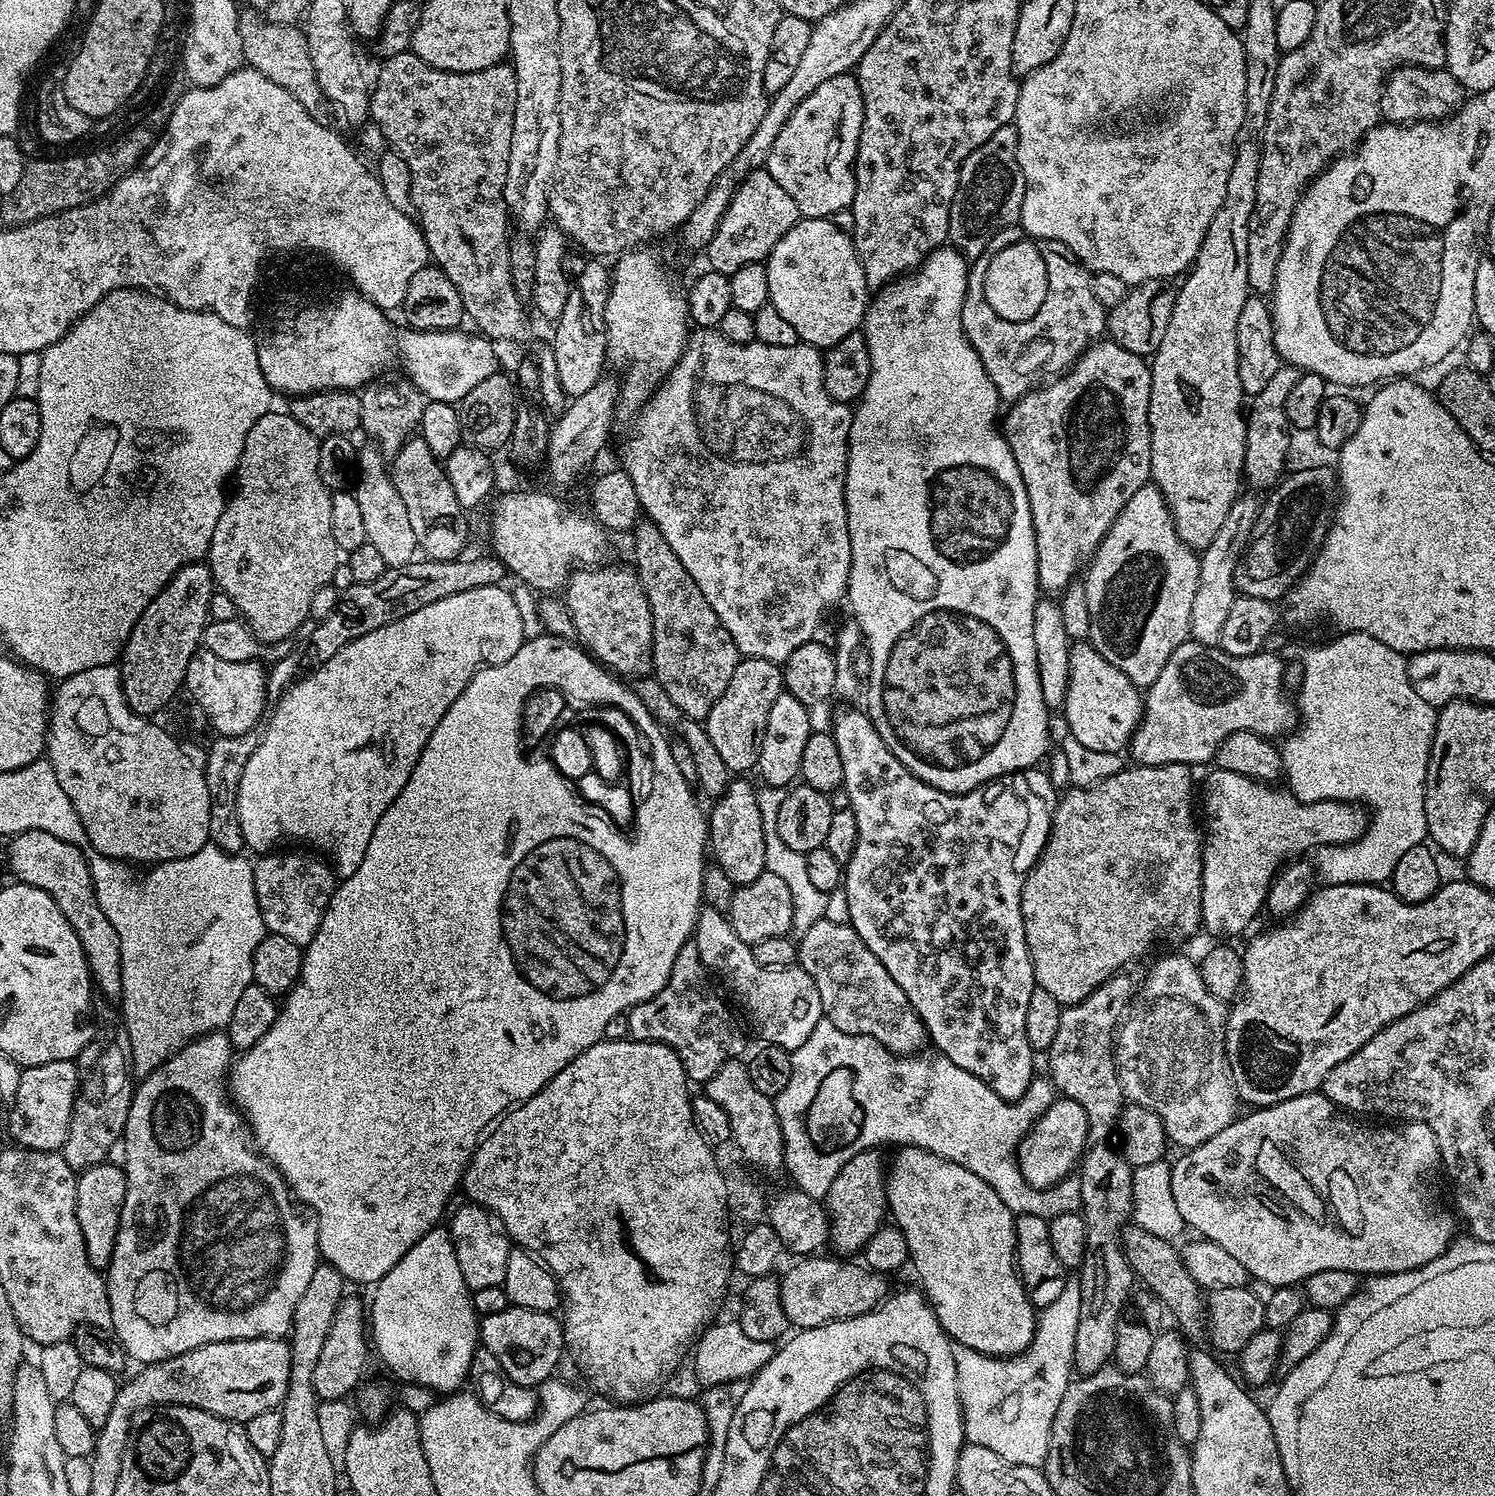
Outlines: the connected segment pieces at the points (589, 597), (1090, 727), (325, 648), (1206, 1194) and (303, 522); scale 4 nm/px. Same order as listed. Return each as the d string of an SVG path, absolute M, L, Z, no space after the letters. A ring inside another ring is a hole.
M580 566L568 578L562 596L568 605L576 627L579 643L591 652L605 668L621 678L641 678L652 672L652 615L650 602L636 577L635 567L604 568L608 566Z
M1073 643L1070 650L1070 678L1062 709L1064 720L1068 723L1067 735L1082 742L1082 746L1089 750L1123 753L1131 745L1132 736L1144 714L1141 689L1137 688L1134 682L1130 682L1130 678L1126 678L1122 670L1110 666L1110 662L1106 662L1106 658L1102 658L1102 654L1098 654L1098 650L1092 647L1091 643L1083 643Z
M495 554L468 559L416 558L409 564L397 568L389 567L382 578L377 578L374 582L352 584L343 589L339 593L340 601L336 604L336 612L330 613L325 620L318 621L312 632L312 652L317 656L317 661L334 658L334 654L338 654L338 650L342 650L342 646L346 646L354 638L362 638L362 634L370 634L370 630L378 630L378 626L398 622L406 618L406 614L414 614L414 610L430 606L430 602L442 602L442 598L450 598L450 594L458 594L462 590L500 584L503 576L506 576L504 564Z
M1323 1091L1303 1092L1300 1096L1295 1096L1289 1100L1283 1100L1277 1104L1269 1104L1267 1106L1257 1107L1249 1116L1241 1115L1239 1118L1232 1121L1230 1126L1226 1126L1226 1130L1222 1130L1222 1134L1214 1134L1214 1138L1210 1138L1206 1142L1202 1142L1196 1148L1191 1149L1190 1156L1192 1160L1180 1160L1171 1165L1172 1177L1170 1178L1170 1186L1173 1187L1173 1198L1178 1213L1184 1219L1185 1225L1189 1229L1193 1228L1197 1237L1214 1242L1218 1246L1222 1246L1222 1250L1226 1250L1237 1262L1242 1262L1242 1266L1248 1271L1249 1277L1253 1281L1261 1280L1264 1284L1270 1284L1273 1289L1286 1288L1296 1286L1303 1282L1310 1274L1318 1274L1318 1270L1346 1270L1347 1272L1355 1272L1363 1274L1365 1277L1390 1275L1392 1272L1410 1271L1416 1267L1426 1266L1426 1262L1434 1262L1434 1258L1438 1258L1441 1253L1448 1248L1448 1245L1455 1239L1456 1233L1454 1230L1458 1228L1455 1211L1448 1205L1444 1204L1444 1196L1440 1193L1440 1176L1442 1180L1442 1161L1440 1158L1440 1147L1438 1146L1438 1138L1434 1134L1434 1130L1430 1130L1428 1124L1423 1124L1417 1120L1409 1120L1407 1122L1397 1123L1395 1126L1384 1126L1388 1128L1371 1128L1363 1119L1357 1118L1355 1115L1349 1114L1339 1108L1336 1103L1330 1098L1324 1096Z
M273 410L266 413L258 422L254 422L254 427L246 434L246 446L242 446L242 458L238 462L234 473L234 485L236 489L227 497L224 513L218 518L218 526L214 526L214 538L210 538L210 546L206 563L212 572L212 578L215 587L219 591L228 595L237 613L242 617L248 629L256 635L257 640L265 645L276 644L279 640L284 640L287 636L292 636L308 620L308 615L312 612L312 603L316 600L316 595L325 587L331 585L334 578L335 566L341 563L342 556L334 542L334 534L330 534L330 506L332 505L332 492L322 482L322 474L318 474L318 450L320 449L320 440L302 426L287 411L279 412Z

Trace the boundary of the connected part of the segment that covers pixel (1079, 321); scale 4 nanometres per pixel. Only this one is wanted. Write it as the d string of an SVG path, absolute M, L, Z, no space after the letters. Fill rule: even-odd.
M1013 226L1004 228L986 246L986 250L977 260L971 261L968 270L966 298L962 302L962 326L970 346L982 358L982 366L986 366L986 374L990 374L990 382L998 390L1001 401L1015 402L1021 400L1027 392L1033 392L1065 373L1084 351L1097 343L1106 332L1106 309L1094 298L1092 276L1087 268L1077 260L1076 255L1062 242L1053 240L1036 240L1046 264L1046 276L1049 278L1049 289L1042 308L1028 321L1008 322L1000 318L997 311L986 300L986 272L992 256L998 254L1006 246L1025 239L1023 228ZM998 332L1054 332L1054 336L1038 336L1030 340L1002 340Z

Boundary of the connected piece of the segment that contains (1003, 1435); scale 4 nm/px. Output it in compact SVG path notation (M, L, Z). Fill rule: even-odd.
M1068 1278L1062 1286L1062 1294L1058 1294L1058 1298L1050 1302L1050 1306L1039 1309L1034 1338L1027 1350L1020 1355L1007 1358L987 1356L961 1344L953 1347L967 1443L986 1446L986 1450L994 1450L998 1458L1011 1464L1043 1469L1044 1459L1048 1457L1054 1414L1058 1414L1058 1402L1062 1402L1062 1394L1066 1394L1074 1376L1072 1359L1074 1358L1074 1333L1078 1330L1078 1310L1082 1310L1080 1281L1076 1278Z

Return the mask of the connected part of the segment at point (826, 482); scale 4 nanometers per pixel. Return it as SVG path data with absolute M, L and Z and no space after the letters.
M696 328L689 335L688 345L684 348L682 358L676 363L674 370L670 370L670 374L665 378L664 383L645 402L643 408L640 409L635 417L634 425L636 424L636 429L633 430L632 437L629 438L628 445L624 448L623 471L628 473L630 482L634 482L634 490L638 490L638 498L640 499L643 515L647 519L654 521L658 526L658 530L662 530L662 538L666 538L666 542L670 542L670 550L674 550L674 554L678 554L678 562L682 562L682 566L686 566L687 572L690 573L690 578L694 578L694 582L698 582L698 590L702 590L702 594L706 594L706 602L710 602L710 610L714 610L714 614L718 614L722 626L726 626L726 630L730 630L730 638L734 638L734 646L738 646L741 657L753 656L754 658L766 658L767 660L775 660L777 662L788 660L790 654L794 654L794 650L798 650L798 646L810 642L817 635L816 631L819 630L820 623L824 620L824 611L827 608L834 607L839 600L841 603L845 599L848 591L848 579L850 578L850 558L852 557L850 554L850 526L846 522L846 494L844 493L852 413L853 409L849 405L832 400L830 394L826 394L824 358L821 349L816 348L814 345L803 342L794 346L766 346L759 342L735 344L727 340L715 328Z

